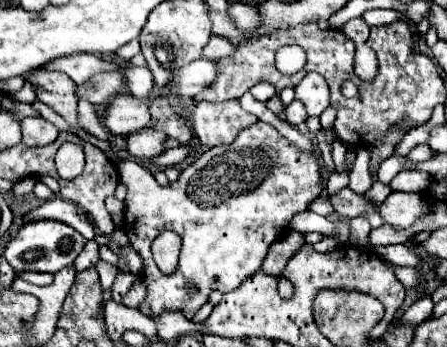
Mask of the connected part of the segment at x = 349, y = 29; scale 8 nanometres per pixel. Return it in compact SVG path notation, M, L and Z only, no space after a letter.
M357 17L357 19L351 19L349 23L345 23L341 31L343 31L349 39L353 39L353 41L359 45L359 43L365 43L365 41L367 41L369 25L367 25L361 17Z

